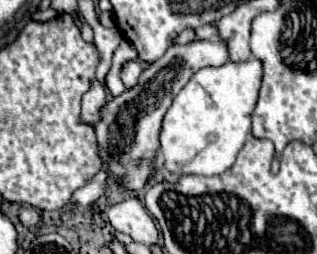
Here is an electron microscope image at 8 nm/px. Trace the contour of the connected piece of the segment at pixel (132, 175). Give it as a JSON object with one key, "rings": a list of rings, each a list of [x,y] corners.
{"rings":[[[199,40],[199,42],[191,42],[191,44],[175,44],[171,46],[157,62],[151,62],[141,78],[137,80],[137,86],[127,88],[123,94],[111,98],[109,102],[105,102],[99,110],[99,122],[93,124],[95,128],[95,136],[97,136],[97,152],[99,158],[103,160],[103,168],[109,174],[109,180],[119,182],[125,190],[129,192],[137,192],[141,188],[147,186],[149,180],[153,180],[155,176],[155,164],[153,160],[157,160],[159,154],[159,130],[161,130],[161,120],[167,112],[167,108],[171,106],[173,98],[179,94],[179,90],[191,80],[191,76],[201,70],[201,68],[209,68],[209,66],[223,66],[229,60],[227,48],[221,40]]]}

